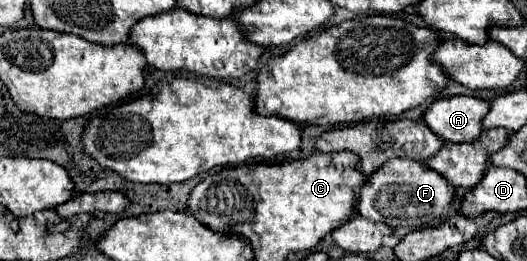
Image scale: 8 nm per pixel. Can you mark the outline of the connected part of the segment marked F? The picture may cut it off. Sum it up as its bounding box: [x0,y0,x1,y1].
[356,157,454,229]

